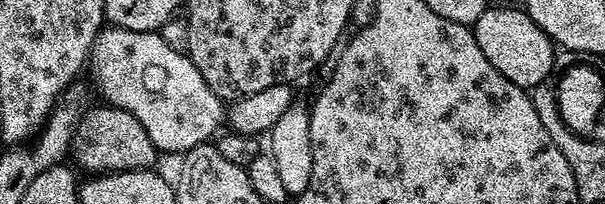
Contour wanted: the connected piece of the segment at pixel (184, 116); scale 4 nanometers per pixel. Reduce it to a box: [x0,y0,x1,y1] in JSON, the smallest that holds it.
[90,26,225,153]

